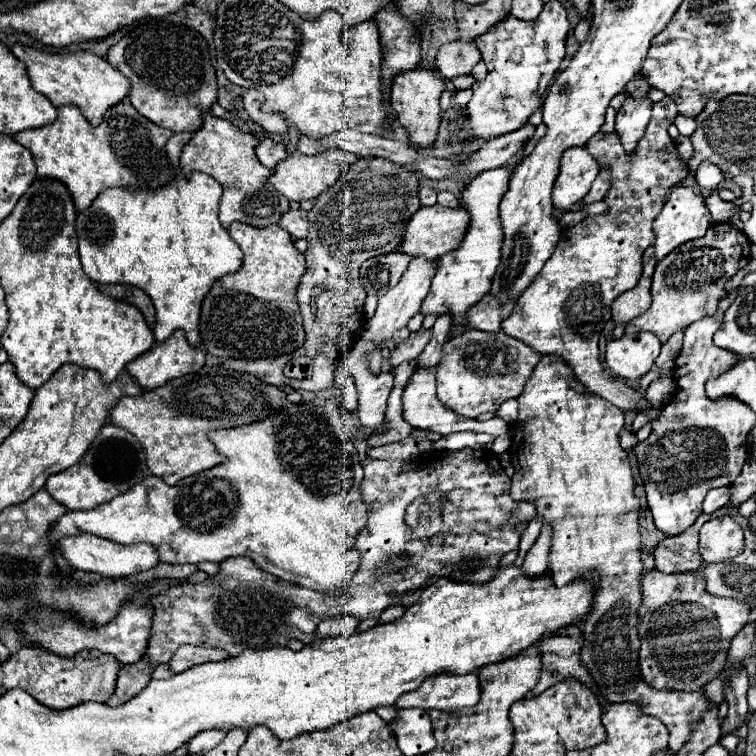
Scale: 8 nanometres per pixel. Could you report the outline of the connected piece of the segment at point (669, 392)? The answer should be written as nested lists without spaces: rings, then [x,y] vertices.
[[[662,375],[662,377],[658,377],[656,381],[650,383],[650,387],[648,387],[648,391],[646,391],[646,399],[648,399],[656,409],[660,409],[662,405],[666,405],[666,403],[670,401],[670,397],[674,395],[674,391],[676,391],[674,379],[668,377],[668,375]]]

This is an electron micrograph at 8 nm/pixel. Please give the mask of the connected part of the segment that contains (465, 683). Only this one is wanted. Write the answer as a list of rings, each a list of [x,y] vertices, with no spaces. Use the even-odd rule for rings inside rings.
[[[432,675],[422,683],[420,689],[404,693],[396,705],[402,709],[420,707],[420,709],[440,709],[440,711],[458,711],[472,707],[480,701],[480,681],[478,675]]]

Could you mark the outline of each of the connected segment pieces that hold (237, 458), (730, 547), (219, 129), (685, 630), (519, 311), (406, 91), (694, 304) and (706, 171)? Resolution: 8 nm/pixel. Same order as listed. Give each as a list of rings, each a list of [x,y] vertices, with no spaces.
[[[316,397],[310,403],[290,403],[262,421],[210,431],[208,439],[224,453],[224,465],[184,477],[176,485],[166,485],[150,475],[104,505],[88,511],[68,511],[50,533],[52,547],[58,547],[64,535],[86,531],[124,545],[150,543],[156,547],[160,563],[220,563],[228,557],[246,555],[264,571],[308,589],[336,593],[336,589],[348,587],[360,565],[354,537],[366,525],[366,505],[358,491],[362,461],[354,447],[354,433],[344,429],[340,399],[330,397],[324,401]]]
[[[716,517],[700,529],[700,555],[704,561],[726,561],[744,549],[740,525],[730,517]]]
[[[202,111],[202,127],[182,149],[180,167],[184,175],[188,175],[190,171],[202,171],[222,185],[224,195],[220,201],[220,223],[224,227],[234,221],[254,227],[268,227],[278,223],[280,217],[290,209],[290,201],[266,183],[272,171],[258,161],[254,153],[256,145],[258,139],[252,133],[240,131],[234,123],[212,115],[212,111]]]
[[[652,569],[642,579],[642,605],[638,609],[640,629],[660,629],[642,633],[640,673],[644,683],[666,691],[702,691],[726,667],[730,641],[746,625],[750,607],[736,599],[710,597],[700,575],[660,573]]]
[[[668,97],[654,103],[652,119],[634,153],[624,151],[616,131],[612,135],[602,135],[600,131],[586,143],[588,153],[598,165],[608,167],[608,173],[612,173],[612,187],[604,197],[608,213],[586,217],[582,225],[566,229],[544,269],[516,299],[512,315],[502,321],[506,335],[520,339],[538,353],[562,357],[586,389],[622,411],[648,411],[650,405],[624,381],[604,373],[598,359],[598,337],[604,323],[610,319],[610,303],[620,293],[632,289],[640,279],[642,253],[656,241],[652,221],[660,213],[670,187],[688,177],[688,165],[680,159],[676,143],[668,135],[668,125],[674,121],[676,113],[676,103]]]
[[[416,67],[412,71],[404,71],[392,79],[392,91],[390,91],[390,105],[396,111],[398,121],[408,129],[410,141],[420,147],[430,147],[436,139],[438,125],[440,125],[440,95],[444,91],[446,83],[440,77],[440,71],[432,71],[426,67]]]
[[[714,223],[704,237],[680,245],[656,265],[652,277],[652,305],[644,315],[632,319],[624,333],[650,331],[660,343],[666,343],[670,335],[684,331],[690,323],[714,315],[716,305],[726,293],[726,281],[738,273],[744,257],[750,259],[750,239],[730,223]]]
[[[702,163],[696,171],[696,181],[700,187],[716,187],[722,181],[722,171],[712,163]]]

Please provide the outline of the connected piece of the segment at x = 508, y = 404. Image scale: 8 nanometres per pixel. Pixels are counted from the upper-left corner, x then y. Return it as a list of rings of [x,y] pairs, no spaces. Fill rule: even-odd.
[[[508,399],[504,403],[501,404],[495,416],[500,417],[508,423],[508,425],[512,425],[516,419],[518,419],[518,402],[516,399]]]

